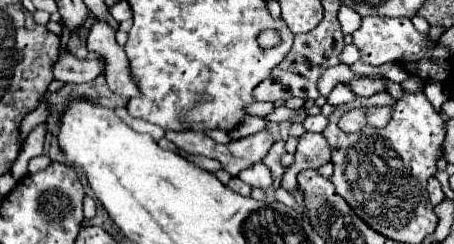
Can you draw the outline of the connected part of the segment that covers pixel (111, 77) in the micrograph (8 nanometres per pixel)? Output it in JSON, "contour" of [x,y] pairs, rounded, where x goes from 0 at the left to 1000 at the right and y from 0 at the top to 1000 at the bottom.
{"contour":[[[211,78],[189,143],[194,209],[211,217],[229,250],[229,307],[238,365],[278,406],[304,389],[304,357],[286,316],[286,258],[278,209],[256,176],[256,119],[233,78]]]}

